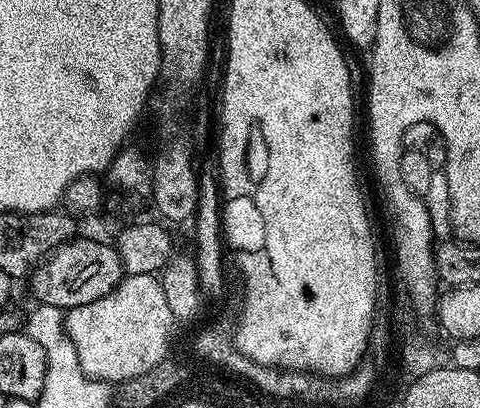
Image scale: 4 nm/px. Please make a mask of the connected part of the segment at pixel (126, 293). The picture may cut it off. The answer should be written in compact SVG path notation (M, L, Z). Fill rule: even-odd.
M154 274L123 275L121 282L104 298L65 313L64 334L72 342L82 367L91 380L104 380L121 386L127 380L152 370L171 355L170 335L176 329L168 298L164 298L161 279Z

